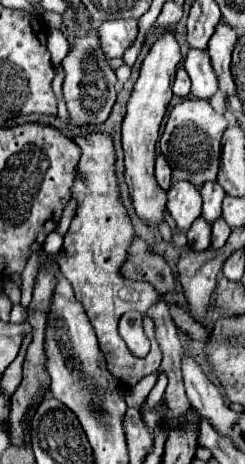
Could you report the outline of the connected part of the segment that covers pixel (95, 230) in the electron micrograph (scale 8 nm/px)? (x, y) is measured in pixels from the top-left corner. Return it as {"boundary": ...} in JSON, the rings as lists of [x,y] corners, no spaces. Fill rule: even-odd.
{"boundary":[[[77,135],[75,143],[81,147],[83,153],[77,167],[77,177],[71,187],[71,197],[77,201],[77,209],[65,235],[63,259],[59,261],[59,269],[63,277],[73,285],[75,297],[83,305],[97,333],[99,347],[107,359],[107,369],[117,379],[133,387],[141,377],[155,373],[161,365],[161,347],[155,339],[155,321],[145,315],[157,303],[157,299],[161,299],[161,295],[157,295],[157,289],[149,287],[149,283],[123,279],[121,275],[121,265],[125,263],[125,255],[129,255],[129,247],[137,235],[119,197],[119,183],[115,175],[115,145],[111,135]],[[131,309],[141,311],[145,333],[151,339],[151,351],[147,359],[137,359],[117,331],[119,317]]]}

